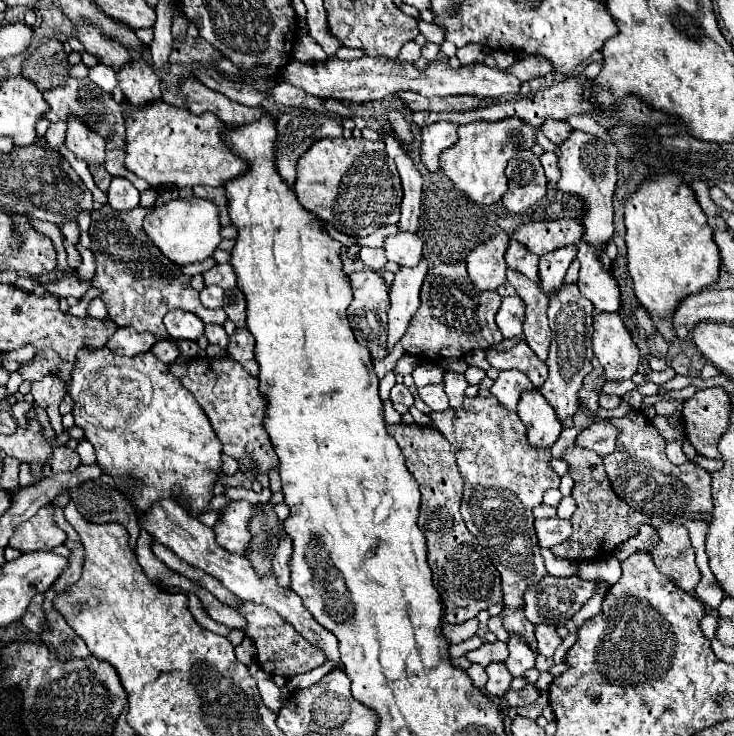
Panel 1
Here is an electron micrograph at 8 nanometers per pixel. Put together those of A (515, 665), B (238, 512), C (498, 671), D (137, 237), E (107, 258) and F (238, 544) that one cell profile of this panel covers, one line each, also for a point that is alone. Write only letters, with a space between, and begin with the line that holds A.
A
B F
C
D E

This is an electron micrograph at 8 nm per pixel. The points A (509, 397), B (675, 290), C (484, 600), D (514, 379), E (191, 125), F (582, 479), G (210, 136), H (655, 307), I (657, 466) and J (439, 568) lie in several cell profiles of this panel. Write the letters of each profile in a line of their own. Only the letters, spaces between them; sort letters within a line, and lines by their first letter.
A D
B H
C J
E G
F
I

